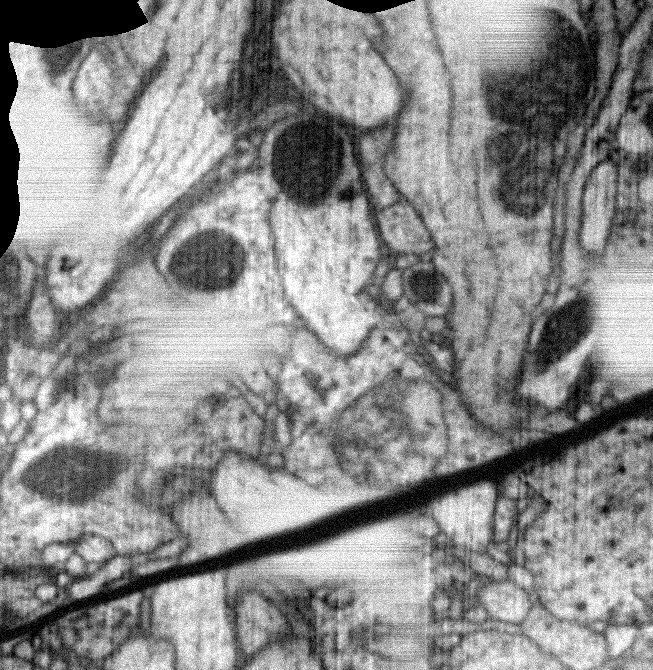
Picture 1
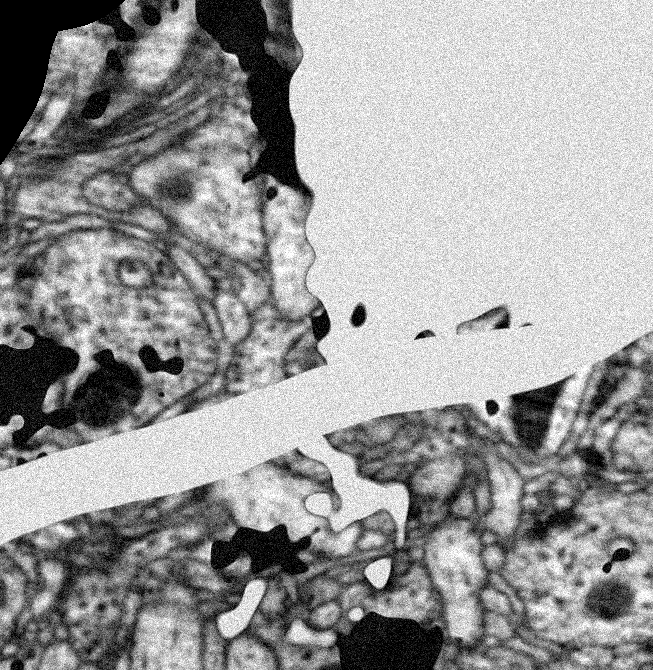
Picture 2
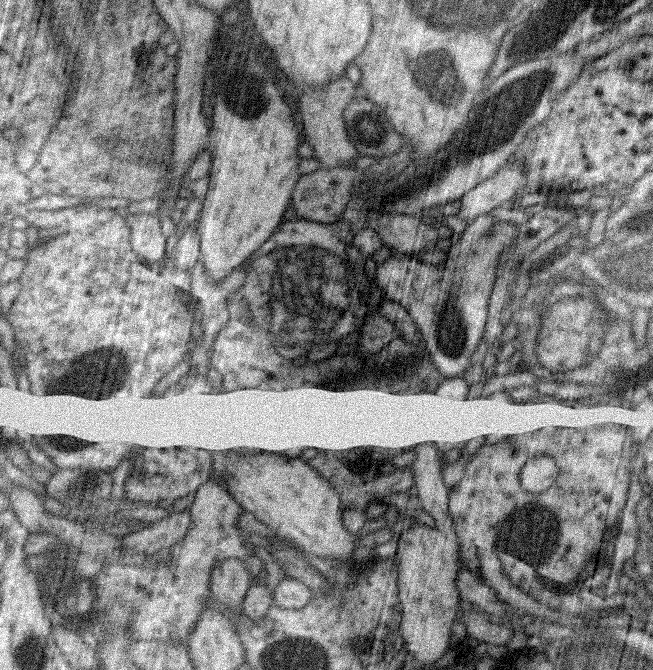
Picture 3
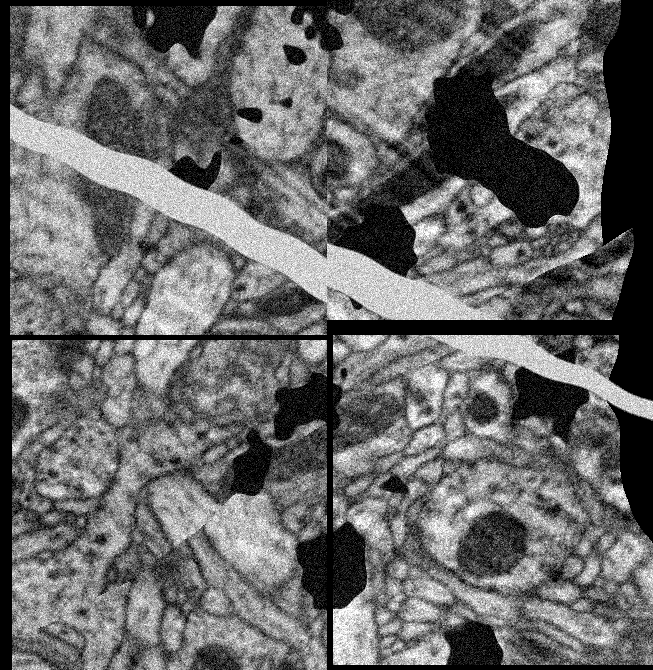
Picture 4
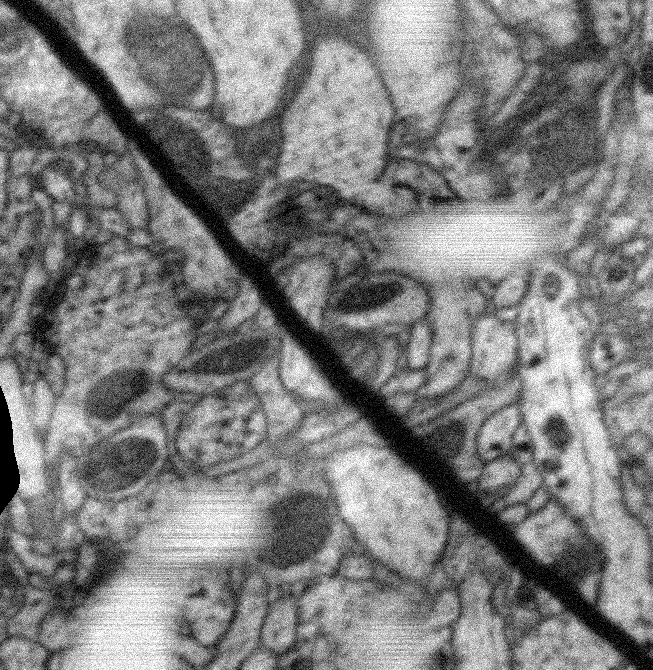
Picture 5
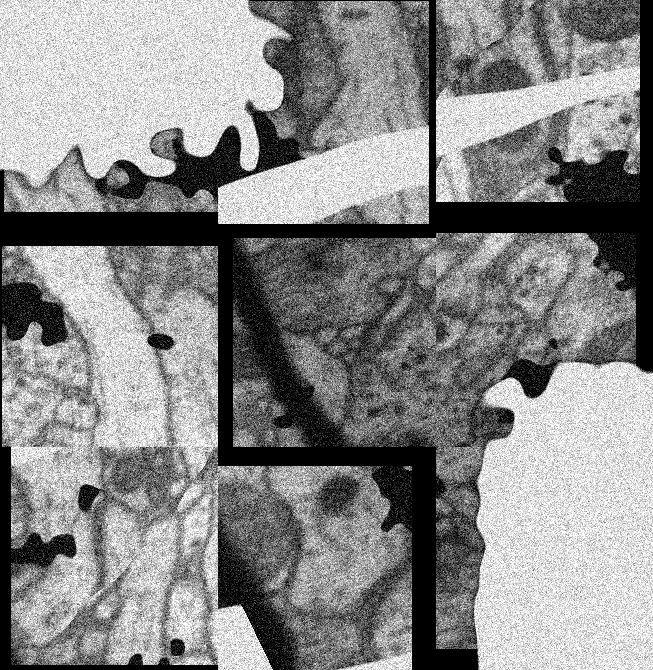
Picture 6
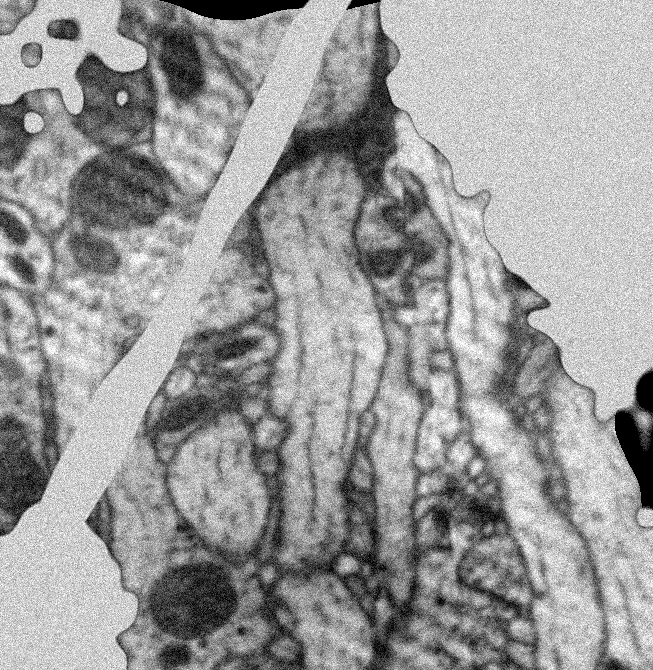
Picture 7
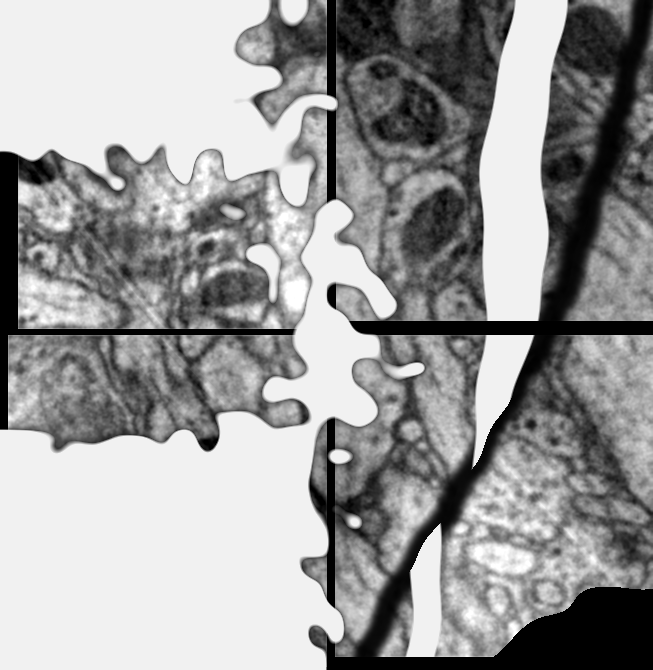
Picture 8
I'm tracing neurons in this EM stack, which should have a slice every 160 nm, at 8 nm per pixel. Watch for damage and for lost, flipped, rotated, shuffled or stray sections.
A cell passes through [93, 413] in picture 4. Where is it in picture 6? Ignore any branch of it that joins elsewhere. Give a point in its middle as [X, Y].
[539, 272]

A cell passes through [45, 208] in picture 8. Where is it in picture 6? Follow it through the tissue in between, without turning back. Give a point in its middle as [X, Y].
[451, 455]

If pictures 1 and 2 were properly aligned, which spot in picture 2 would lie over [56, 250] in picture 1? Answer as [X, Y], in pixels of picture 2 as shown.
[22, 150]

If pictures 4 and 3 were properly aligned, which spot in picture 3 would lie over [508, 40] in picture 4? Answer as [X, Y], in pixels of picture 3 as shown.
[553, 11]

